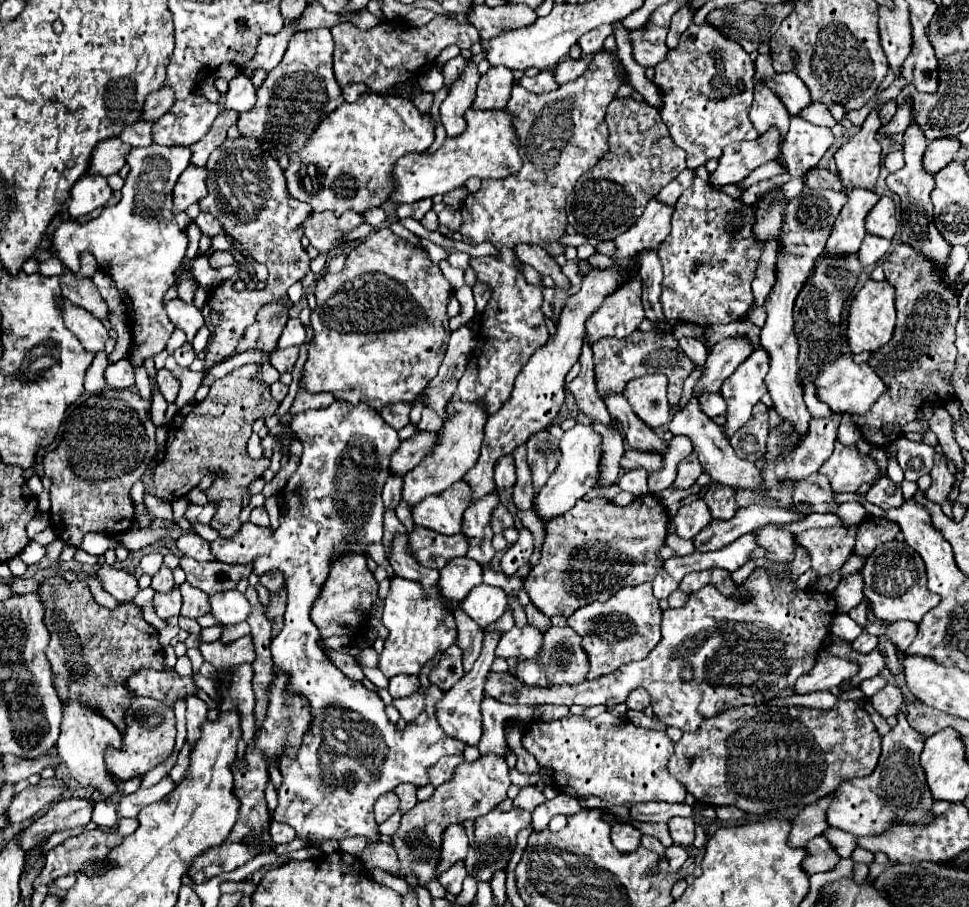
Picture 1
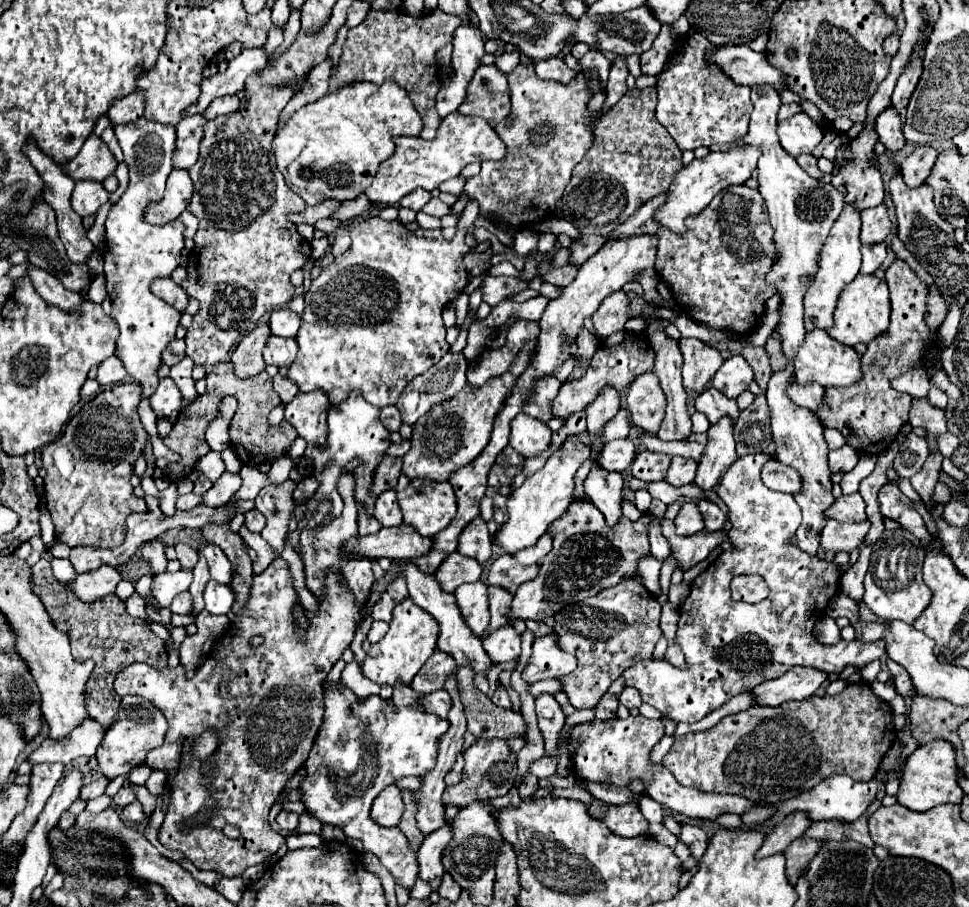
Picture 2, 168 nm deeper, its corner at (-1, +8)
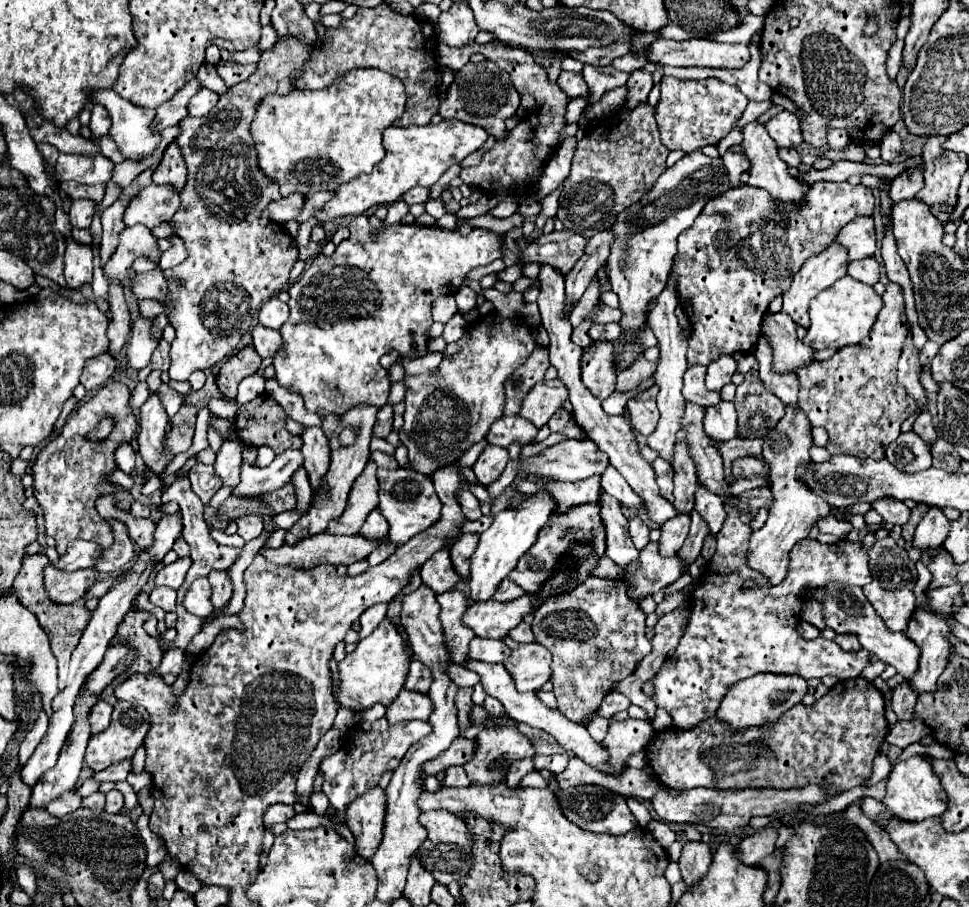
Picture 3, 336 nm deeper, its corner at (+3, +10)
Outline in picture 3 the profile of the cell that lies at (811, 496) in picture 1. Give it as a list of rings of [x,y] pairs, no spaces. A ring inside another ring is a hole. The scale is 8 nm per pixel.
[[[747,456],[733,462],[733,476],[735,478],[753,478],[753,476],[769,476],[769,468],[761,458]]]

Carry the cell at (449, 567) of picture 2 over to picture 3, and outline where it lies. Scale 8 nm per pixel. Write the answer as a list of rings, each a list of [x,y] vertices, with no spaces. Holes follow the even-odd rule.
[[[447,548],[443,552],[435,552],[435,556],[431,556],[431,560],[427,560],[427,564],[423,564],[421,580],[435,594],[443,594],[443,592],[455,588],[455,584],[461,580],[461,576],[455,572]]]

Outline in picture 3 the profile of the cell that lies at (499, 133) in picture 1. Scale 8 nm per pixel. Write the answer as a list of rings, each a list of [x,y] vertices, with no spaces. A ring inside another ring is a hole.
[[[441,120],[439,124],[407,128],[391,126],[383,132],[383,146],[387,152],[385,158],[373,168],[371,174],[341,184],[335,196],[327,202],[327,206],[321,212],[317,212],[317,218],[321,220],[321,224],[325,224],[347,214],[357,216],[369,210],[371,206],[397,202],[403,196],[403,192],[411,190],[413,186],[431,188],[453,166],[453,162],[459,164],[465,156],[479,150],[485,144],[485,140],[487,132],[483,128],[461,120]]]

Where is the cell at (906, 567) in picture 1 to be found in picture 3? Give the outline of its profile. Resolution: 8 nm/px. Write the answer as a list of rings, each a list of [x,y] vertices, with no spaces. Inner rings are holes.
[[[877,540],[875,546],[869,550],[869,570],[873,580],[867,586],[863,586],[867,600],[873,604],[875,612],[883,618],[887,628],[891,628],[893,632],[905,630],[911,614],[915,612],[915,594],[913,594],[913,588],[917,584],[915,562],[907,556],[907,550],[899,546],[895,540],[889,542]]]

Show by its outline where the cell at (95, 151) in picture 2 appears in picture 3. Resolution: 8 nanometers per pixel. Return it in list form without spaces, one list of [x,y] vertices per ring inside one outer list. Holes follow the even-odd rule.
[[[59,154],[55,164],[57,180],[75,180],[79,184],[105,184],[113,178],[115,164],[103,156],[83,156],[83,154]]]

